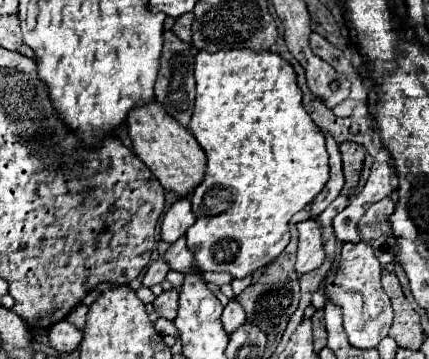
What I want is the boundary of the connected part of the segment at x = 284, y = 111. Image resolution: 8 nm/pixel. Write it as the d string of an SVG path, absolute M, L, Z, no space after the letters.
M231 49L231 51L217 51L217 53L199 51L197 57L195 57L195 81L197 81L197 97L195 97L193 117L191 117L191 123L189 123L187 129L193 133L193 137L197 139L197 143L201 145L201 149L207 155L207 171L205 171L203 181L197 185L197 189L191 195L195 223L185 233L187 247L193 251L197 267L201 271L229 273L229 275L233 275L233 279L243 279L245 275L251 275L257 269L269 265L287 247L287 243L289 243L289 229L287 229L289 219L299 209L303 209L307 203L311 203L329 179L329 165L327 165L329 155L327 155L327 149L325 149L325 139L323 139L321 129L313 123L313 119L309 117L305 107L301 105L303 93L297 85L297 75L295 75L293 67L281 55L277 55L273 51L255 53L255 51L249 51L249 49Z

